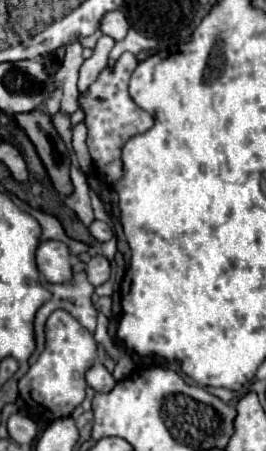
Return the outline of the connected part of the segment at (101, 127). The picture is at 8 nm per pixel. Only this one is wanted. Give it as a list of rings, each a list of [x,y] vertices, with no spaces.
[[[124,53],[114,63],[114,67],[106,67],[98,75],[98,79],[88,87],[88,91],[82,93],[78,99],[78,105],[84,111],[84,123],[88,129],[86,145],[88,145],[90,157],[98,169],[98,177],[108,185],[114,185],[122,179],[122,171],[124,171],[122,169],[122,147],[124,147],[124,143],[130,137],[144,133],[154,125],[154,117],[148,111],[140,109],[128,95],[128,81],[130,81],[130,75],[136,69],[136,65],[138,65],[138,59],[132,53]]]

